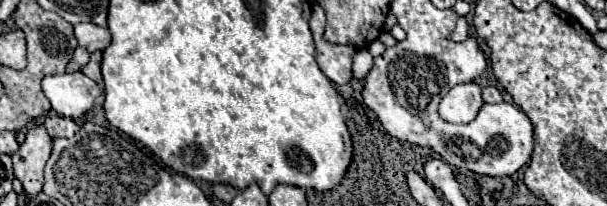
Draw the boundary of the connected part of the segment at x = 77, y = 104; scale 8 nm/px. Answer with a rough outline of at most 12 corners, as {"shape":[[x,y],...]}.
{"shape":[[77,73],[49,75],[43,93],[61,117],[83,117],[103,89]]}

